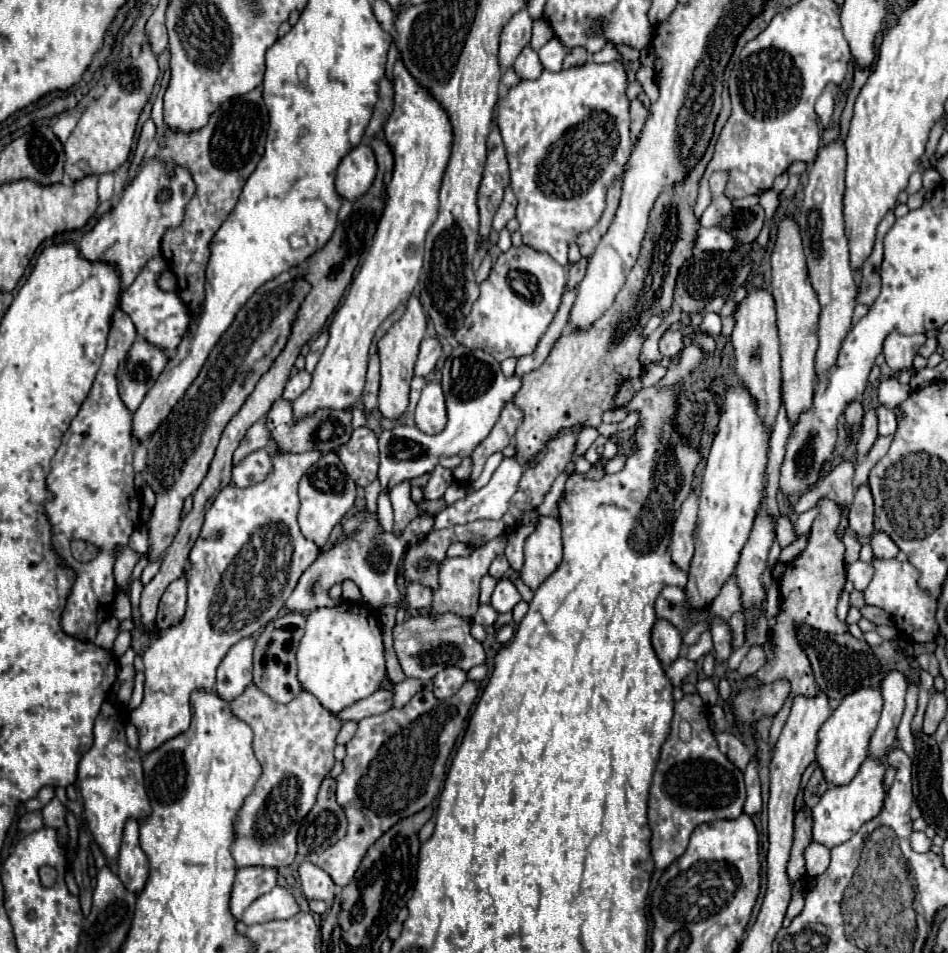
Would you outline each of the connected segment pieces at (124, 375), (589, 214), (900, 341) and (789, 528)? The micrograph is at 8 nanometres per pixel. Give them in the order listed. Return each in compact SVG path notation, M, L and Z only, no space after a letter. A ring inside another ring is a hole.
M135 339L117 371L119 395L131 413L137 411L145 393L153 387L167 363L169 355L161 347L145 339Z
M621 59L613 63L575 65L557 73L543 71L535 81L519 81L511 87L507 97L497 103L497 123L507 149L511 171L511 189L519 201L517 221L523 243L539 253L551 255L559 265L569 265L569 245L577 241L579 233L593 229L603 211L607 189L615 179L623 179L633 151L629 137L629 99L627 99L627 71Z
M893 331L883 345L883 355L885 363L899 375L903 369L909 369L913 365L913 357L925 343L925 335L901 335Z
M781 515L777 519L776 537L779 545L784 548L796 540L794 525L788 516Z

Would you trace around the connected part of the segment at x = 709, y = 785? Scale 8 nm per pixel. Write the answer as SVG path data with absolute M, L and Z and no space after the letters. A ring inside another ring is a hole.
M697 693L685 695L675 703L671 733L661 747L661 759L649 791L649 827L653 831L651 851L657 871L667 869L685 853L689 835L697 825L739 817L743 813L745 797L743 773L719 751L715 735L709 727L707 705ZM681 719L689 721L693 727L693 737L687 743L677 735L677 725Z

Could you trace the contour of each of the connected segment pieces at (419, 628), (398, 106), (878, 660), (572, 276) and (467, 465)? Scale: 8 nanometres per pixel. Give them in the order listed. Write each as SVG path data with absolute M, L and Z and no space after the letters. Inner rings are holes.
M457 615L409 617L405 623L393 627L393 641L405 675L421 681L431 681L441 669L451 665L469 671L471 667L485 663L485 647L471 637L469 623Z
M401 61L395 63L393 75L395 107L385 123L385 139L395 155L395 171L387 187L387 207L369 255L357 271L347 299L333 317L329 343L313 371L311 387L291 403L295 421L311 417L317 409L347 409L361 399L373 335L419 283L425 235L437 215L439 183L451 155L453 131L447 113L415 83L415 79L411 79Z
M797 625L795 629L797 629L799 643L801 643L805 655L811 661L815 681L817 681L819 689L823 693L827 693L827 697L833 697L833 699L841 701L845 695L849 695L857 687L863 687L863 685L865 687L867 685L869 687L879 687L881 681L883 681L883 675L887 675L887 671L891 667L899 667L905 673L907 681L917 681L917 673L909 667L909 663L901 655L895 653L895 649L899 647L897 639L893 639L893 643L883 641L879 647L871 647L871 645L867 645L867 641L859 641L853 635L851 635L851 639L847 635L843 635L843 643L833 643L827 633L815 631L809 625ZM867 661L869 661L869 665L867 665Z
M581 259L581 263L577 265L569 265L569 279L567 279L567 289L575 289L583 275L585 275L585 269L587 269L587 259Z
M463 459L463 463L457 469L453 469L453 475L459 483L469 481L469 473L471 473L471 459Z

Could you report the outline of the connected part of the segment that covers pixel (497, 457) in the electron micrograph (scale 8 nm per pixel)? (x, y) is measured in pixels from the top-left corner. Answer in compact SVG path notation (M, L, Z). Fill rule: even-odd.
M495 453L495 455L491 455L489 459L487 459L487 463L485 463L485 469L483 469L483 473L481 473L481 477L477 479L477 481L473 481L473 487L471 489L479 489L479 487L483 487L489 479L491 479L491 475L493 475L493 471L499 467L499 463L503 461L503 455L501 453Z

